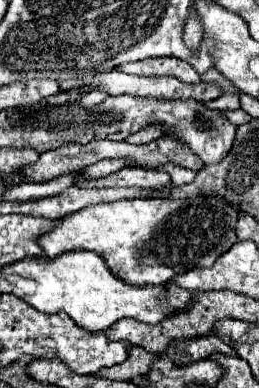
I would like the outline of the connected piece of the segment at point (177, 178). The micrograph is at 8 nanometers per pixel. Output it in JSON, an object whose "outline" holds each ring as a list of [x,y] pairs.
{"outline":[[[173,164],[164,165],[163,167],[160,167],[158,170],[162,170],[169,173],[172,184],[174,186],[189,184],[193,182],[196,176],[196,172]]]}

